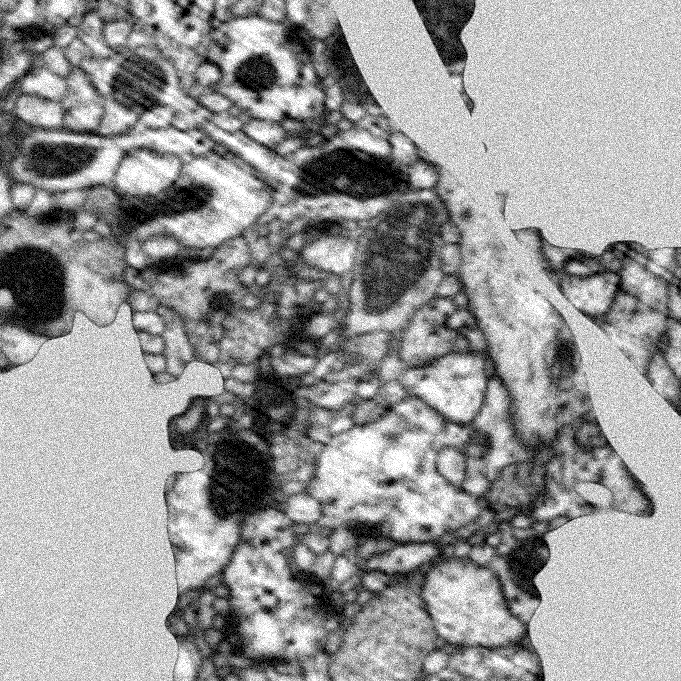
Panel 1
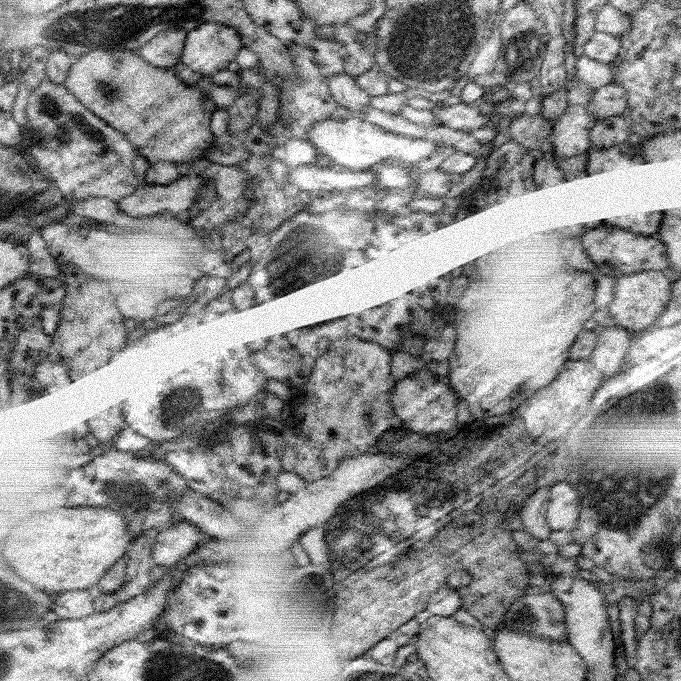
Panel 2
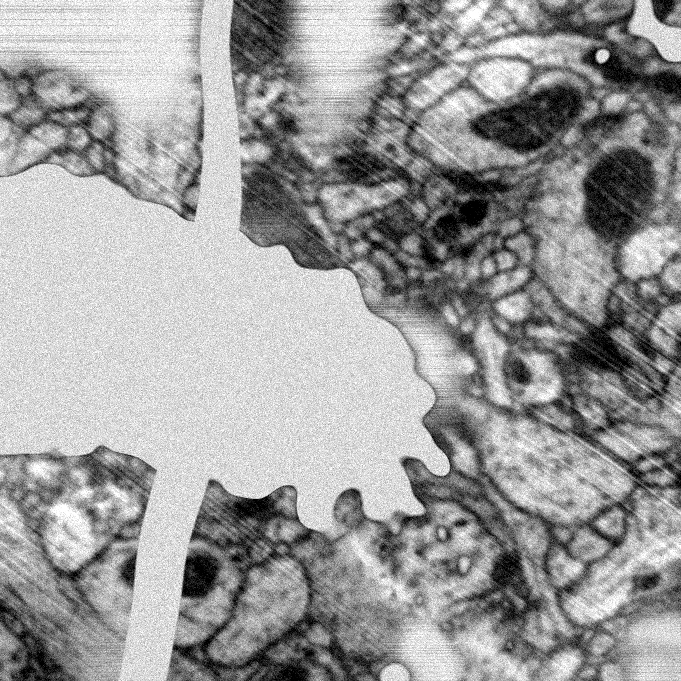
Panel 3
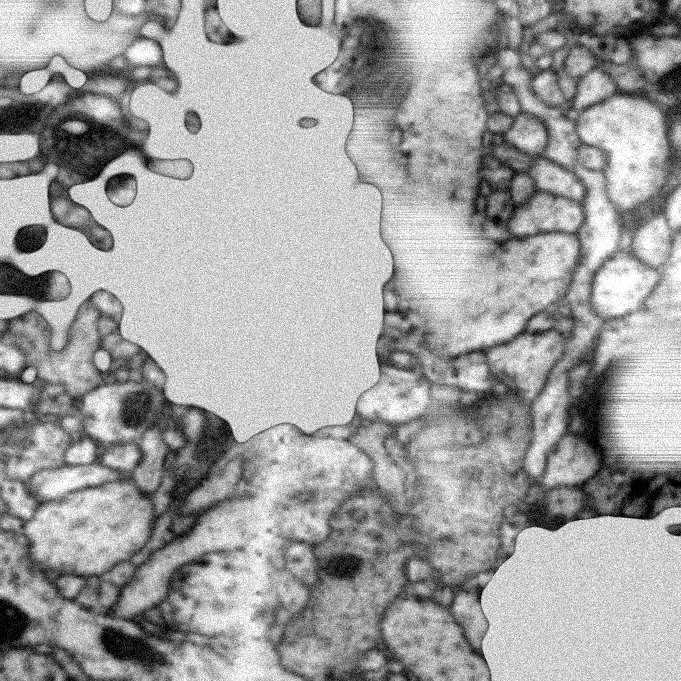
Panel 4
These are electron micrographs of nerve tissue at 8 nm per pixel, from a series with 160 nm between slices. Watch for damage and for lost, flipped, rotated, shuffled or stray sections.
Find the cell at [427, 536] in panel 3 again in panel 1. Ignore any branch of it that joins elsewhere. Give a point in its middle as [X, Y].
[274, 614]

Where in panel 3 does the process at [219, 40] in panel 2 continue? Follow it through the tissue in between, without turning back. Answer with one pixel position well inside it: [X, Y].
[500, 79]

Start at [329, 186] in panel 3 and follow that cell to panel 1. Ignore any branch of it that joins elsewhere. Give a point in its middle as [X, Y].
[333, 254]

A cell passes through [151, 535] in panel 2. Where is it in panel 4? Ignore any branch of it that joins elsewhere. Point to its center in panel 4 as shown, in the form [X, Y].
[147, 475]

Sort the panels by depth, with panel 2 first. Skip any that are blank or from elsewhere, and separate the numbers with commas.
2, 4, 3, 1

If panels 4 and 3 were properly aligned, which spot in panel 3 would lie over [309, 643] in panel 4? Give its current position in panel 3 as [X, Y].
[376, 603]

